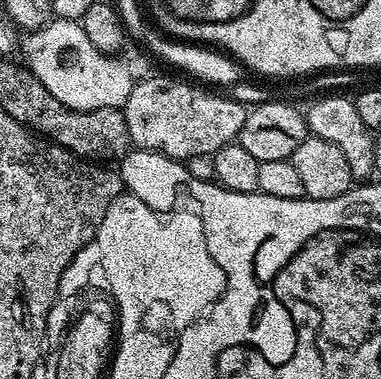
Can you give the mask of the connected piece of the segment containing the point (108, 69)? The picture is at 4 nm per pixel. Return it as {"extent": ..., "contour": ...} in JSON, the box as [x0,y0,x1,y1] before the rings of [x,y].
{"extent":[19,18,135,112],"contour":[[[55,18],[43,28],[24,33],[19,40],[26,67],[59,102],[77,112],[97,109],[122,109],[135,83],[135,76],[111,54],[96,49],[91,38],[76,20]]]}

